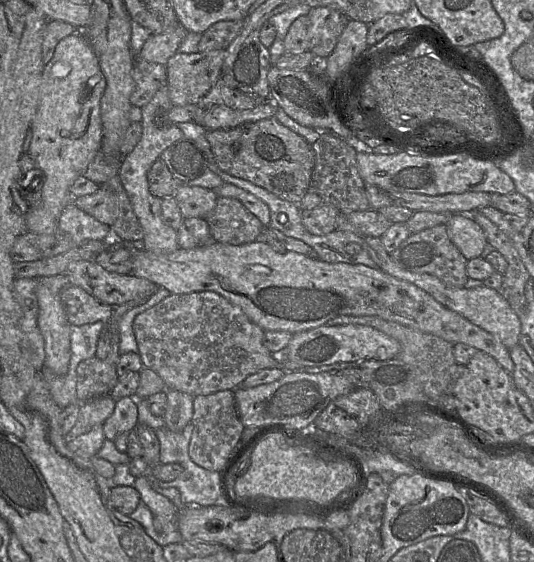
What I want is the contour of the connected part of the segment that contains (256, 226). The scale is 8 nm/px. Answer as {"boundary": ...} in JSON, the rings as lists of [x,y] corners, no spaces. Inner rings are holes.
{"boundary":[[[221,196],[205,220],[212,237],[219,243],[230,245],[256,241],[265,227],[241,202]]]}

